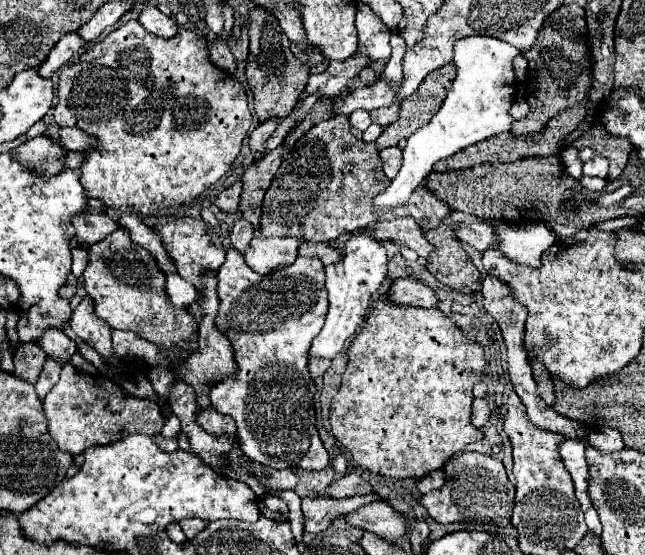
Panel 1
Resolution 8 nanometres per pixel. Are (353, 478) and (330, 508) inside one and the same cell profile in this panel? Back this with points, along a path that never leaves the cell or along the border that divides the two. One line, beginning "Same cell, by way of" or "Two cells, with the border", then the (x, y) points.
Two cells, with the border (324, 495), (328, 497), (333, 497), (334, 499), (345, 499), (348, 497), (355, 497), (358, 495), (369, 495), (373, 492)

